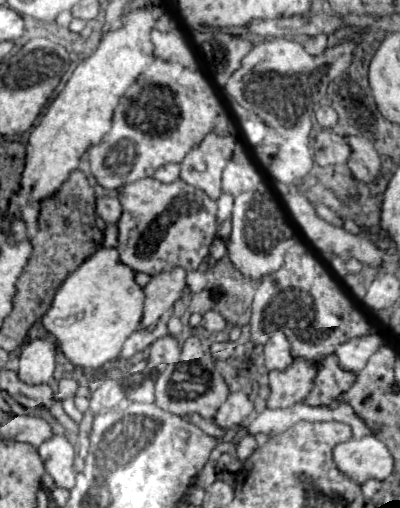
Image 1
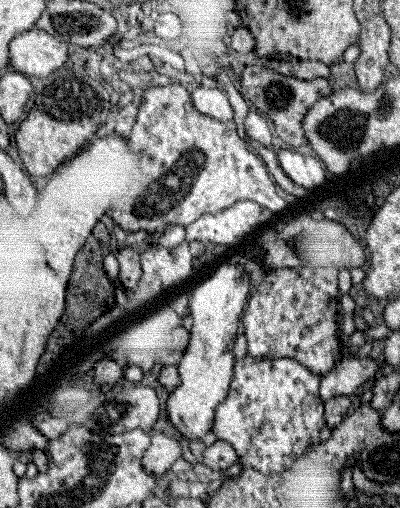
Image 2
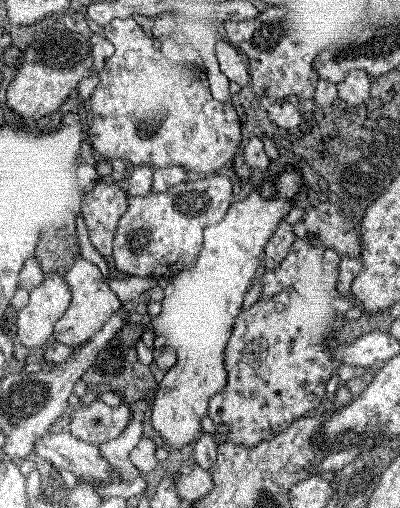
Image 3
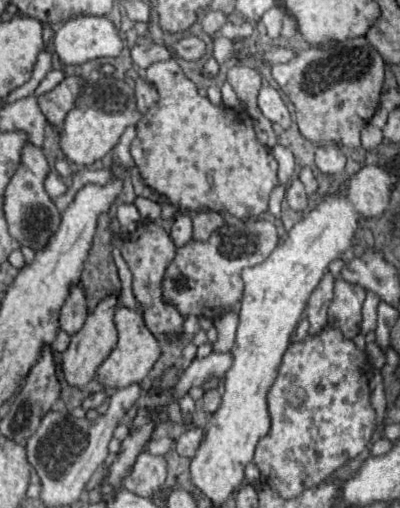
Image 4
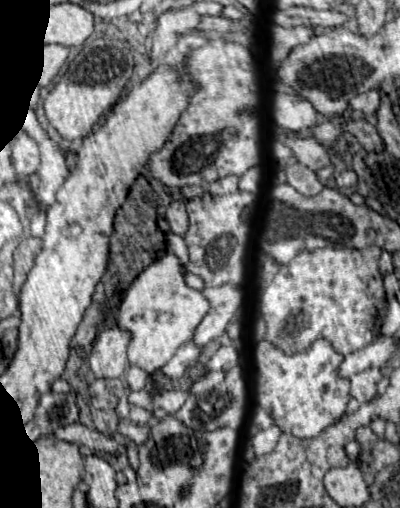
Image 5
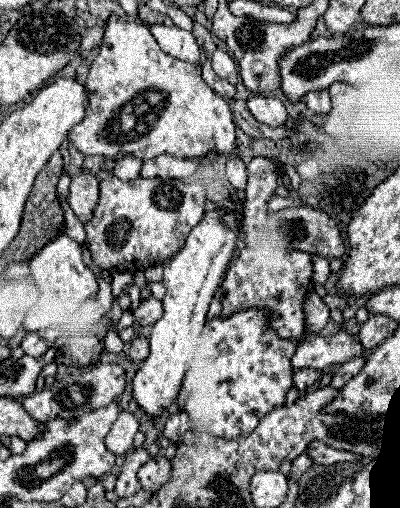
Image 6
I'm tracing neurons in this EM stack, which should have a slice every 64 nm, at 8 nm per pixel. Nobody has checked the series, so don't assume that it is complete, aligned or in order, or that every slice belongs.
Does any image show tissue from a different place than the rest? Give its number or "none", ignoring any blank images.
none

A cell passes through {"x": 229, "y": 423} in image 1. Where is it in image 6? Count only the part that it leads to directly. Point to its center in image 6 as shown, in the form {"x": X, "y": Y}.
{"x": 120, "y": 441}

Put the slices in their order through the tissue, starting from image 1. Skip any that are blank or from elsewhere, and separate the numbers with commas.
1, 5, 2, 6, 3, 4

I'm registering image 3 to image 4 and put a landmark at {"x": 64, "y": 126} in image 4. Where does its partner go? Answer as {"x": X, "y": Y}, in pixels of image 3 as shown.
{"x": 19, "y": 81}

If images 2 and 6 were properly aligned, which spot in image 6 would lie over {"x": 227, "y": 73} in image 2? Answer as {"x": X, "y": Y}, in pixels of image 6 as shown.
{"x": 197, "y": 13}

